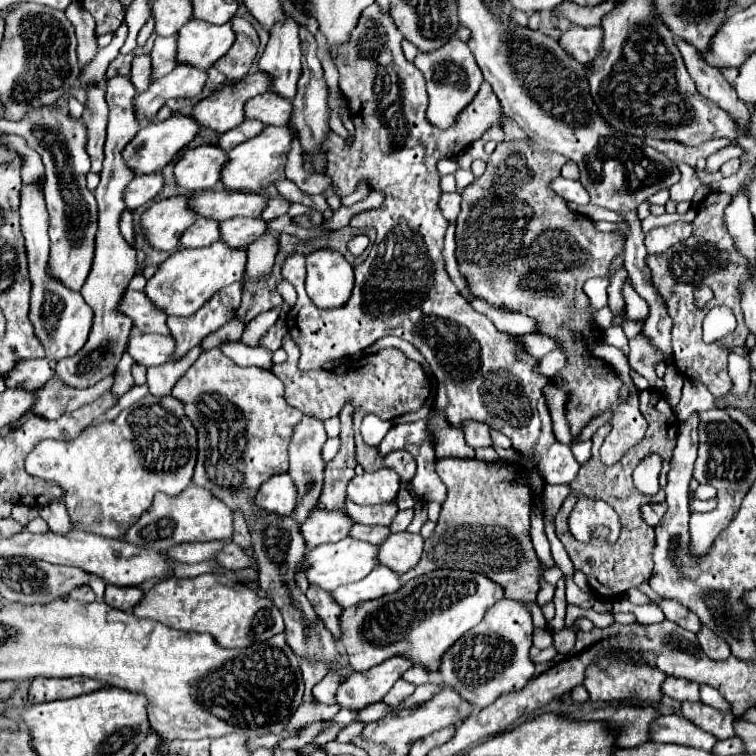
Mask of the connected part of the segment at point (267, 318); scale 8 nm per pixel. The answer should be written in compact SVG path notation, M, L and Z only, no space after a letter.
M272 308L272 310L266 310L266 312L260 312L244 330L242 334L242 342L248 344L248 346L254 346L258 342L258 338L262 338L266 334L266 330L278 320L280 316L280 308Z

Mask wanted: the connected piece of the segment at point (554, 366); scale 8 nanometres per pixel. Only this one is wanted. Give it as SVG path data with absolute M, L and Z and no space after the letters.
M554 350L554 352L550 352L550 354L546 354L542 360L540 360L540 364L538 364L538 370L544 374L544 376L554 376L556 372L560 372L562 368L566 368L566 356L564 356L564 352L560 352L560 350Z

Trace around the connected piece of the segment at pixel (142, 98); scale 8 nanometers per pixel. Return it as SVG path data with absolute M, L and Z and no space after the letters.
M178 64L168 76L154 80L150 88L134 98L136 116L140 122L154 120L156 112L170 98L194 98L202 92L208 80L204 68L188 68L188 64Z

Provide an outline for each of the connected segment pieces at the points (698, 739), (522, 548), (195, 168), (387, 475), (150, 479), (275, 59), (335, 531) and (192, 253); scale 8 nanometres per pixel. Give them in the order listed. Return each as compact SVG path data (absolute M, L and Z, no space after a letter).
M660 716L654 720L650 728L650 740L652 742L674 742L674 744L686 744L702 750L712 750L716 746L716 738L702 728L696 728L690 720L684 716Z
M443 458L437 460L436 472L446 484L446 502L441 506L436 530L424 542L420 564L400 578L408 582L438 568L472 570L498 582L506 590L506 598L534 602L540 592L540 560L530 540L532 488L522 484L524 468L502 460L490 464L484 460Z
M216 144L188 148L174 166L176 184L188 192L210 190L220 180L224 164L228 164L228 154Z
M378 468L376 472L364 472L360 476L354 476L348 482L346 496L356 504L384 504L396 500L398 488L400 488L400 476L392 468Z
M148 394L144 400L122 410L116 420L88 426L76 440L42 440L26 458L26 472L30 476L56 482L64 490L64 502L72 526L104 538L124 538L128 528L146 512L156 492L168 496L180 494L192 480L196 464L196 428L184 416L184 404L174 396L156 398Z
M284 16L284 24L270 28L270 40L258 62L262 72L274 78L272 92L292 100L296 94L296 82L300 78L300 38L298 24L292 16Z
M328 508L316 510L302 526L302 536L308 548L326 544L326 542L338 542L348 536L354 520L344 512L332 512Z
M218 240L216 244L210 244L206 248L182 248L178 252L174 252L166 262L160 264L158 272L148 280L146 284L146 296L158 306L162 308L168 316L192 316L214 292L218 292L220 288L242 280L246 270L246 248L228 248L228 244L224 244L222 240Z

